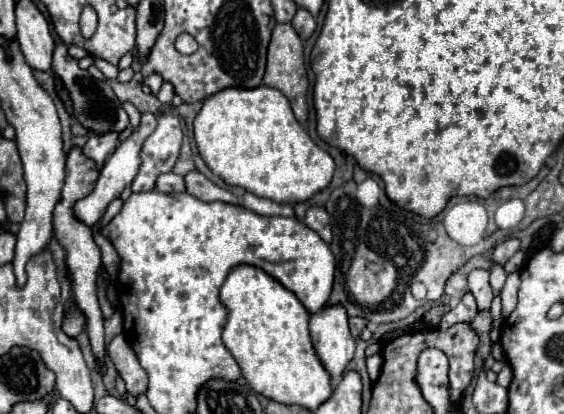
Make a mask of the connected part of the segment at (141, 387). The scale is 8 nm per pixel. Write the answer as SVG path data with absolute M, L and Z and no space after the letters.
M123 335L116 336L110 342L107 346L107 353L110 360L114 362L118 374L126 382L128 394L132 394L134 398L146 394L146 390L148 390L148 374L140 366L134 350Z

